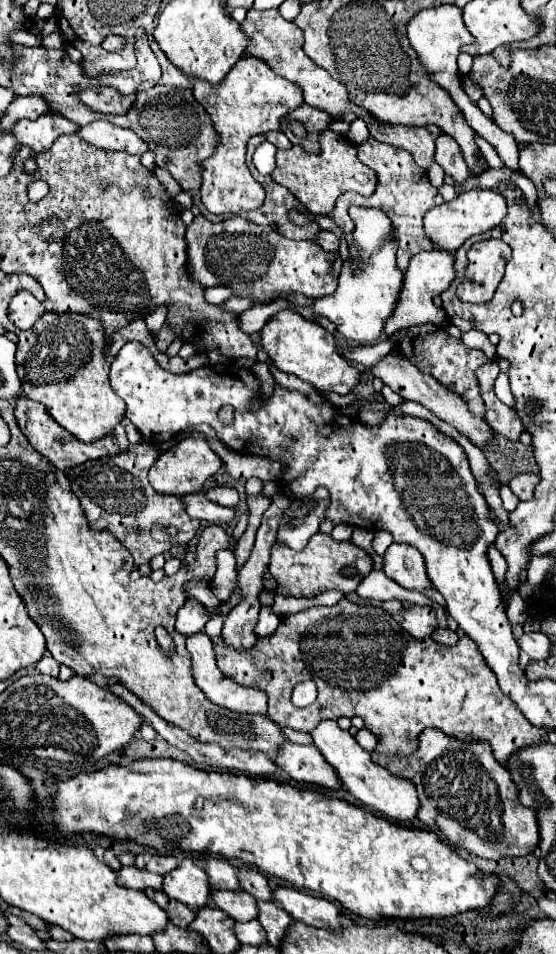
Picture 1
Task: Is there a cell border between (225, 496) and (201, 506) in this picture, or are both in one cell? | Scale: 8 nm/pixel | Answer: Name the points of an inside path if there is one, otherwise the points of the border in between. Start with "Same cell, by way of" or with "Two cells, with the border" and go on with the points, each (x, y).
Two cells, with the border (203, 491), (203, 495), (206, 496), (208, 500), (211, 500), (213, 503), (225, 507), (234, 507)

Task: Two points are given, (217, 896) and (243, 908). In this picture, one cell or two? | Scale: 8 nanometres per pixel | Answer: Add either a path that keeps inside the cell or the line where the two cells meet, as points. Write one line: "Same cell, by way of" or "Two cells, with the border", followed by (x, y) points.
Same cell, by way of (237, 909)

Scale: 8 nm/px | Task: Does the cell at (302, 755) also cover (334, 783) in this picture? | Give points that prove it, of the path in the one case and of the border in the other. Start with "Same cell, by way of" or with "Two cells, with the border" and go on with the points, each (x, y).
Same cell, by way of (319, 766)

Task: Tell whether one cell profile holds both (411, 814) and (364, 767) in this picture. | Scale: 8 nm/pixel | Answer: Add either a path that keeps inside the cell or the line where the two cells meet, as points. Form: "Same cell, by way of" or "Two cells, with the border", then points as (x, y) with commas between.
Same cell, by way of (386, 790)

